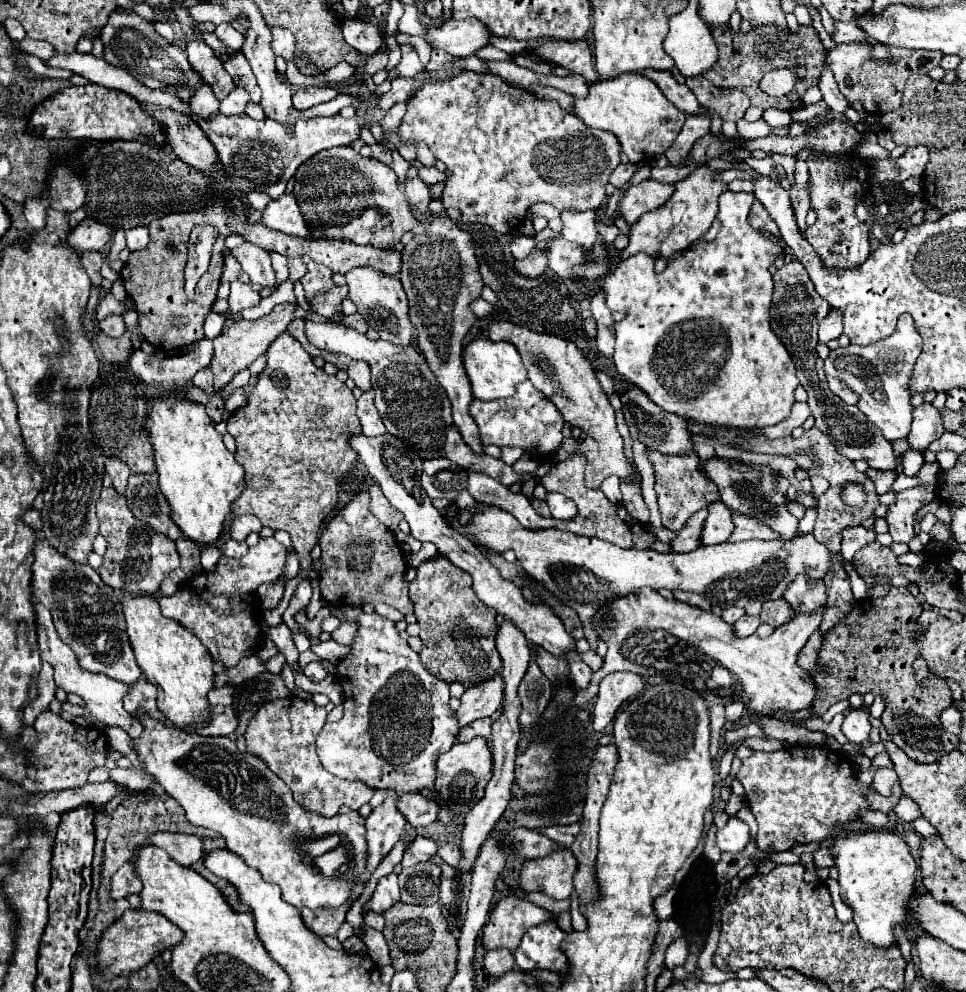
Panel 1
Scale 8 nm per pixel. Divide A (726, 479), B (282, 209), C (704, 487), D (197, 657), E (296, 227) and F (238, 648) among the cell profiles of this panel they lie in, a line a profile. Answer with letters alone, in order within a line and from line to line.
A
B E
C
D
F

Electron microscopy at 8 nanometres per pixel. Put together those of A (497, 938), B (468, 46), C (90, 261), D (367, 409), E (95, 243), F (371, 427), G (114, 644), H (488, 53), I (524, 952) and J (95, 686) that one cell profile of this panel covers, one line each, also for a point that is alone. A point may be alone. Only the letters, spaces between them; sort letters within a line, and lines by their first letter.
A
B
C
D F
E
G
H
I
J

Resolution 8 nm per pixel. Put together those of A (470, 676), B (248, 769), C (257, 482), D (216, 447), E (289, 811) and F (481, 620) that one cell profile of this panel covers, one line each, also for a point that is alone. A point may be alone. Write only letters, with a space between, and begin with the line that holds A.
A F
B E
C
D

